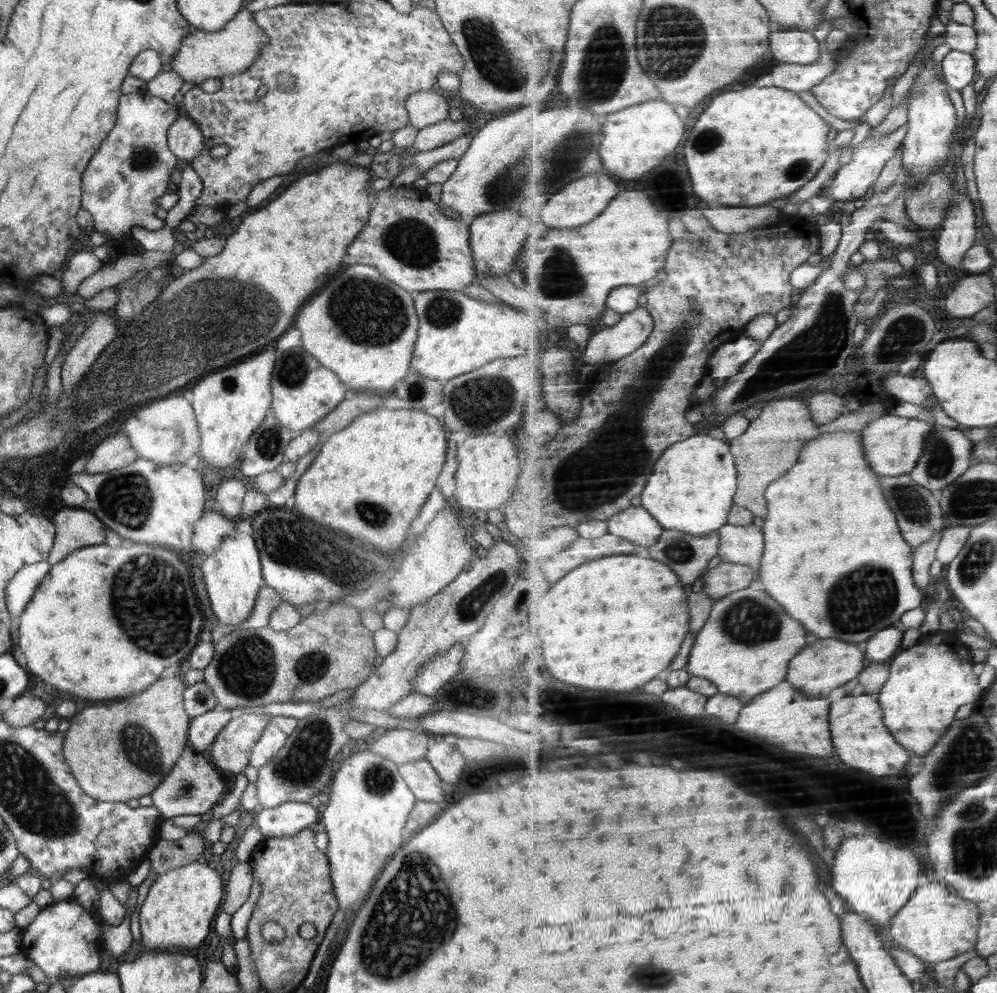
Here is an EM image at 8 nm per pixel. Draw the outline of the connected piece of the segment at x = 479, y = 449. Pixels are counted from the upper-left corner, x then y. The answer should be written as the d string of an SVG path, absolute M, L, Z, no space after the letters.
M510 433L482 434L470 436L456 448L456 490L452 501L458 507L470 508L474 511L489 511L497 518L500 509L511 499L512 491L517 487L521 471L523 454L512 444Z

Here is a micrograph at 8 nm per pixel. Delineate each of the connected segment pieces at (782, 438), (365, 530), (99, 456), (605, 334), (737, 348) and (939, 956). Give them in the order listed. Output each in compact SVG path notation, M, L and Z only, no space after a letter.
M800 395L766 403L759 417L753 420L749 431L730 442L740 476L735 504L751 510L755 516L766 518L767 490L770 485L786 476L798 464L802 449L824 433L824 430L820 430L820 424L813 419L811 408L804 404Z
M376 406L324 442L318 458L297 482L296 508L388 554L406 542L406 530L434 490L445 462L446 432L434 416Z
M123 433L110 436L94 448L92 456L87 458L88 463L83 472L88 474L105 473L125 467L137 458L137 452L131 447Z
M648 307L625 314L620 324L596 333L583 355L587 365L609 366L642 348L655 331L656 321Z
M742 336L733 343L725 344L716 352L713 361L710 362L710 378L729 380L740 374L748 362L762 350L763 346L764 343L748 336Z
M929 882L914 894L909 904L894 918L889 938L920 956L929 965L976 952L981 932L981 908L976 901L959 895L948 883Z

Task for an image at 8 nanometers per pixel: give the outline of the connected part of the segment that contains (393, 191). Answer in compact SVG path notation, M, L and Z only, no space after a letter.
M394 183L388 189L384 191L376 192L376 199L372 200L372 206L370 212L370 222L366 224L366 228L358 234L358 238L354 238L354 242L348 246L348 254L358 262L358 264L365 264L368 266L373 266L386 280L390 280L390 282L394 282L394 284L398 284L400 288L404 288L404 290L464 290L467 286L472 284L475 280L474 274L474 259L472 254L472 249L470 248L469 241L469 226L466 223L460 221L460 219L448 218L446 214L444 214L436 202L433 202L428 198L428 194L425 190L421 191L420 189L416 189L413 186L399 186Z

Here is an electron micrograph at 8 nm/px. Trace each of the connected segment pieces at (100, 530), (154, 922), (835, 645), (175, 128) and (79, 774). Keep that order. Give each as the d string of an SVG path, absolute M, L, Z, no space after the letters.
M64 507L56 512L52 522L56 534L47 559L51 566L61 562L72 550L105 542L106 526L84 508Z
M204 861L192 863L163 873L152 883L141 905L139 923L142 944L154 952L172 948L198 948L210 934L210 923L224 896L224 882L213 865Z
M838 638L830 640L820 640L814 646L805 648L791 662L788 681L794 683L804 694L810 694L812 698L822 698L830 696L836 688L844 687L850 680L859 678L867 669L867 652L862 650L858 644L852 642L842 642Z
M178 117L168 129L167 146L170 152L187 163L204 150L204 135L199 125L190 118Z
M180 676L162 678L140 694L128 696L121 702L112 702L108 708L92 706L72 716L70 727L64 734L63 755L80 788L88 796L104 802L126 802L131 798L149 795L162 782L187 744L191 718L184 709L185 688L186 684Z

